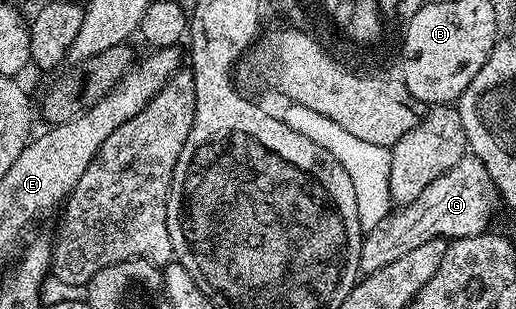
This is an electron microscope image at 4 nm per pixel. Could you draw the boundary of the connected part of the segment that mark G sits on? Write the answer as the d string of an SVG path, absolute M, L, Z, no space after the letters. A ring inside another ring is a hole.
M467 154L452 166L452 170L440 174L436 182L424 186L424 194L420 194L420 198L391 211L385 220L363 235L360 269L366 274L380 270L388 266L388 262L396 262L396 258L408 254L408 250L416 250L416 246L424 246L424 242L429 240L459 240L485 232L491 227L490 219L499 206L498 190L484 162L480 162L476 155Z

